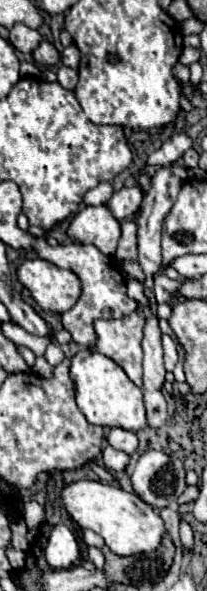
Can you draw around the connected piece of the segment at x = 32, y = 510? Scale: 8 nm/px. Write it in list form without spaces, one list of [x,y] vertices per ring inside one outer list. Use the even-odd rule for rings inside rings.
[[[27,502],[25,504],[25,522],[29,528],[41,526],[41,522],[45,520],[45,512],[37,502]]]

